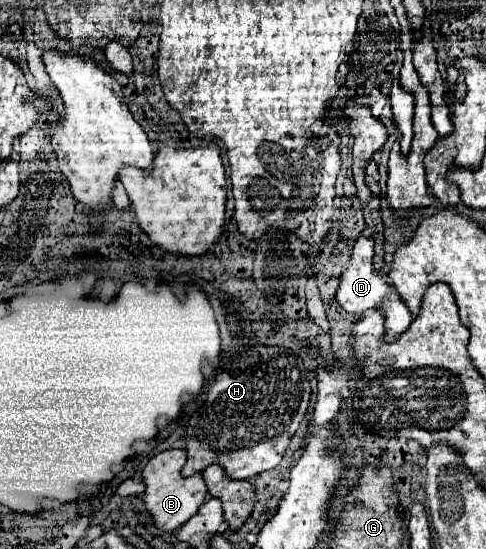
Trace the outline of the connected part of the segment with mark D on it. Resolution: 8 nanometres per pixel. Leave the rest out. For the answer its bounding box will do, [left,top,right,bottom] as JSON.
[335,235,411,343]

